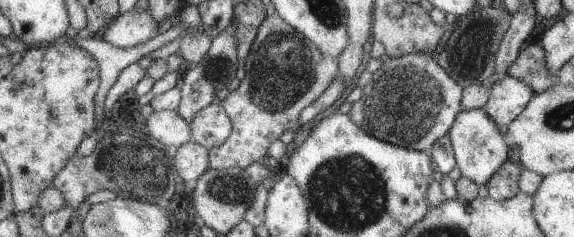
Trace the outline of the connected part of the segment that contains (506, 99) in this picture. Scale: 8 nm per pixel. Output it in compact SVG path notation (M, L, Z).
M505 74L491 85L483 110L498 127L506 126L526 107L534 94L520 79Z

